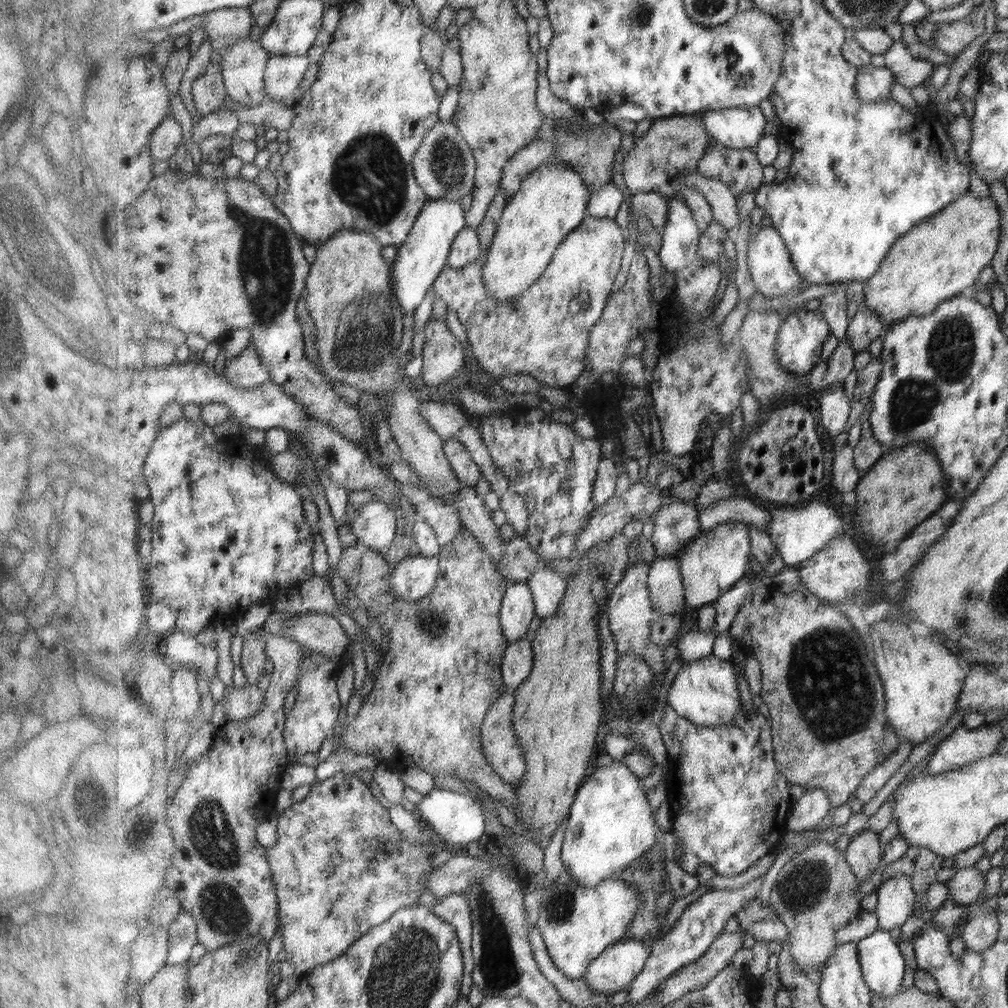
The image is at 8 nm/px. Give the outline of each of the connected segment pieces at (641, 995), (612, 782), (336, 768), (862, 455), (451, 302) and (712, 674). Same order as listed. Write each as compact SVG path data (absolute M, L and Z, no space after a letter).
M764 875L737 890L710 891L699 897L696 902L691 903L683 911L676 925L663 938L653 942L645 969L629 986L628 1004L643 1003L652 996L661 983L665 982L665 979L669 979L673 973L705 955L719 936L725 933L723 929L725 924L731 918L736 917L743 908L746 908L748 903L758 898L763 882L765 882Z
M615 759L609 766L596 767L593 769L587 782L578 790L575 802L571 807L571 812L567 821L567 834L563 840L563 850L561 858L565 862L566 869L572 876L584 886L584 888L594 888L607 878L621 875L631 864L636 864L645 852L651 850L653 846L661 846L665 854L664 862L668 873L670 888L676 898L681 898L695 892L702 883L696 875L686 872L675 858L675 836L673 830L665 832L657 826L655 820L655 809L649 803L647 791L643 789L643 779L637 773L629 769L629 765L623 759Z
M339 746L327 760L322 763L319 762L316 766L317 783L322 783L341 772L356 775L356 773L359 774L361 770L367 770L367 768L375 772L377 763L375 756L355 754L353 750L347 750L345 746Z
M870 397L864 402L865 413L863 414L861 437L858 444L854 447L855 465L861 476L865 476L884 457L883 446L875 439L871 420L869 420L873 411L873 400Z
M500 190L489 210L487 210L485 220L474 229L483 248L481 257L460 270L449 266L445 267L435 281L434 289L437 296L448 304L448 308L456 313L464 325L471 349L475 352L475 361L479 367L489 370L499 380L513 376L513 374L528 374L540 385L565 389L585 372L589 336L591 330L597 326L603 316L606 304L613 292L615 278L621 270L627 230L621 228L615 219L587 216L559 245L550 266L531 285L531 288L523 291L517 297L507 299L507 301L497 301L495 297L489 295L489 287L487 287L485 277L483 277L483 266L485 266L487 252L493 244L497 226L501 222L508 202L508 194Z
M711 654L699 661L680 661L675 678L667 692L667 700L681 716L699 726L729 726L735 722L743 702L739 692L739 680L730 659L722 660Z

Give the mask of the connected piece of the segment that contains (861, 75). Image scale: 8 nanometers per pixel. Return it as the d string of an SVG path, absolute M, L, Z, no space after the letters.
M872 64L860 67L857 74L857 97L871 104L877 101L891 99L891 86L895 82L895 76L891 69L874 67Z

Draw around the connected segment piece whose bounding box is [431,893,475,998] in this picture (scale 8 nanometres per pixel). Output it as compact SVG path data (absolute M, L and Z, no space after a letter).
M456 893L441 898L431 907L433 913L437 913L441 919L451 924L458 932L459 941L462 943L463 960L465 965L464 979L461 986L461 994L466 996L471 992L473 986L473 970L475 959L473 958L473 917L468 897L463 893Z

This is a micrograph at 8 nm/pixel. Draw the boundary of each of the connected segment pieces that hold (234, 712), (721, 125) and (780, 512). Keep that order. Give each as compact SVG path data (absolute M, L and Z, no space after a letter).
M249 685L224 690L223 708L226 719L245 720L257 716L263 710L266 691L257 685Z
M759 106L707 110L702 120L714 142L733 149L755 148L767 128L767 116Z
M811 502L800 507L773 510L768 535L775 541L777 549L783 555L788 568L797 568L805 560L811 560L819 554L833 538L839 536L839 530L845 526L841 514L831 514L831 504Z

